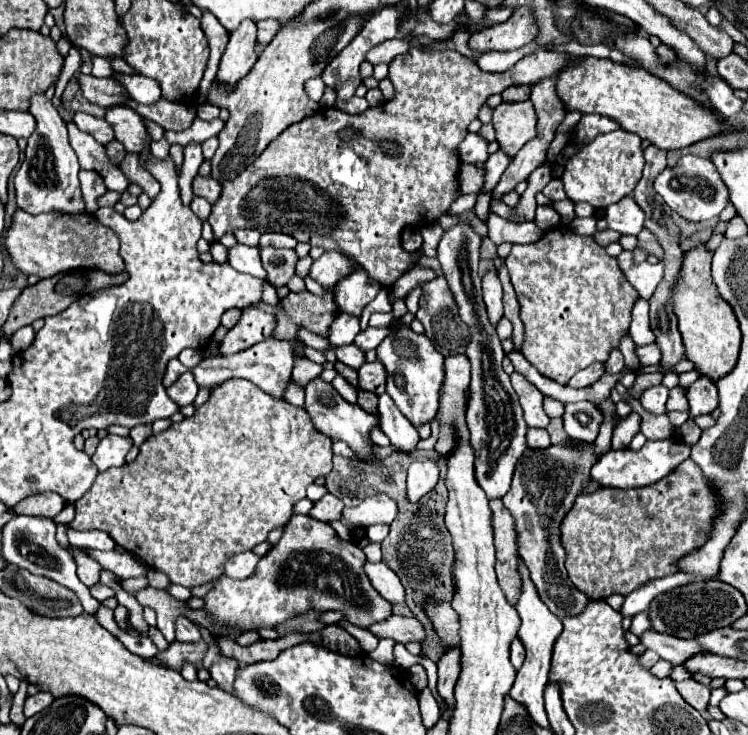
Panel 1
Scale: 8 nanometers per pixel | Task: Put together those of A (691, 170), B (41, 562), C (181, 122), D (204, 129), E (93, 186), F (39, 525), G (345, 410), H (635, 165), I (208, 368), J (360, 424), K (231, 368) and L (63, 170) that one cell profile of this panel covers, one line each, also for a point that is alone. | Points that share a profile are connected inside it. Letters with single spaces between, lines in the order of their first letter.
A
B F
C
D
E
G J
H
I K
L

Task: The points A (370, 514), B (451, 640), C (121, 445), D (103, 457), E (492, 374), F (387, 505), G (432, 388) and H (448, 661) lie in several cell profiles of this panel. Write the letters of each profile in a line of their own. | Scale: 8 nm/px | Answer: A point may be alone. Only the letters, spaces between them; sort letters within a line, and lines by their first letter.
A F
B
C D
E
G
H

